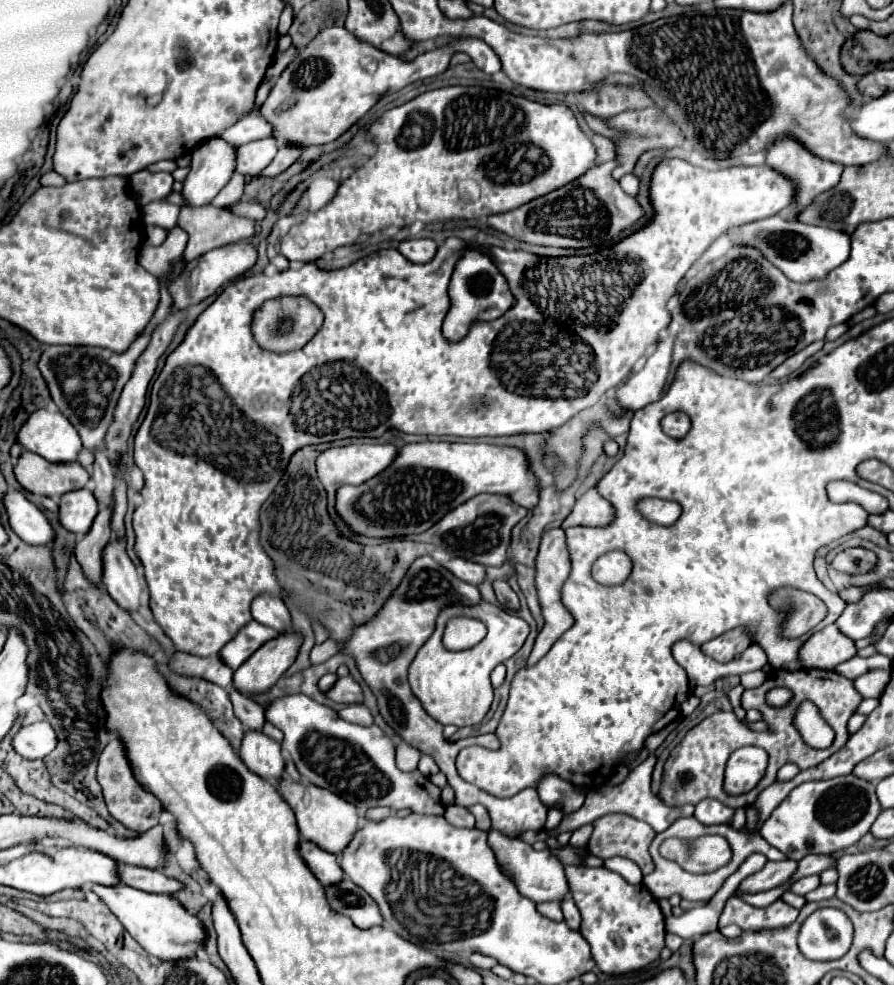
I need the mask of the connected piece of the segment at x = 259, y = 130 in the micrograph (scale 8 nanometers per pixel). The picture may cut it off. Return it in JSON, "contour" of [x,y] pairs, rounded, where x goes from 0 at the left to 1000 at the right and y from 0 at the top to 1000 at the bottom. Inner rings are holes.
{"contour":[[[287,115],[267,121],[263,127],[258,127],[247,135],[249,143],[254,143],[261,149],[287,143],[287,141],[296,141],[301,137],[303,137],[303,129],[299,129],[299,123]]]}

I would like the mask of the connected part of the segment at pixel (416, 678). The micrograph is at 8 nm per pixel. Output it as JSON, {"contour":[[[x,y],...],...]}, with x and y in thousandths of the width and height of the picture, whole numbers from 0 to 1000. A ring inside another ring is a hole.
{"contour":[[[536,610],[536,614],[502,614],[498,616],[489,626],[489,637],[484,645],[478,649],[478,653],[466,661],[462,673],[457,675],[457,695],[462,706],[471,712],[473,720],[493,736],[509,736],[511,738],[531,737],[545,726],[549,712],[551,712],[551,697],[547,693],[547,681],[569,669],[569,665],[576,665],[583,659],[583,653],[587,651],[592,641],[592,635],[565,618],[549,614],[545,610]],[[504,626],[531,626],[545,635],[543,649],[518,661],[500,661],[493,653],[493,645],[498,639],[498,632]]]}

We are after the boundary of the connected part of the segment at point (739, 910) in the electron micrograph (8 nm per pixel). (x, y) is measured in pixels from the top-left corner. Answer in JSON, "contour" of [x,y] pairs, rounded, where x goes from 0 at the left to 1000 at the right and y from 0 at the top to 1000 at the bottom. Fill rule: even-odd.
{"contour":[[[811,917],[811,923],[804,933],[804,941],[815,937],[827,939],[831,945],[853,945],[853,943],[874,943],[883,941],[891,933],[894,925],[880,921],[880,917],[865,917],[856,923],[840,921],[836,917]]]}

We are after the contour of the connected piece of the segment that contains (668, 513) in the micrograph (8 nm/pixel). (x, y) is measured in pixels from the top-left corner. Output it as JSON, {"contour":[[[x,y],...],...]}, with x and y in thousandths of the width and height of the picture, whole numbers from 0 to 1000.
{"contour":[[[719,507],[715,511],[715,519],[737,533],[753,533],[762,525],[762,513],[744,507]]]}

